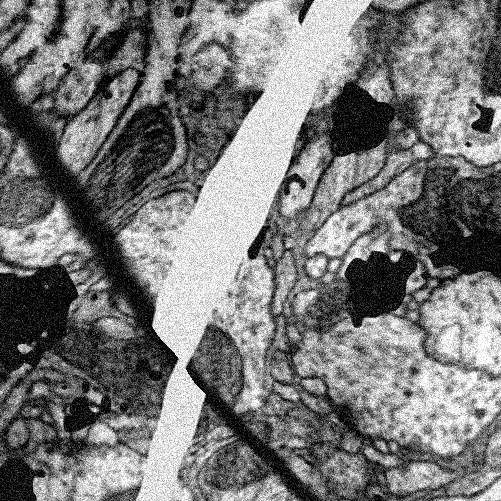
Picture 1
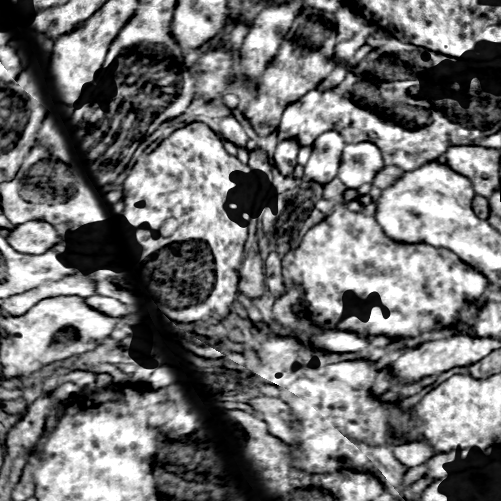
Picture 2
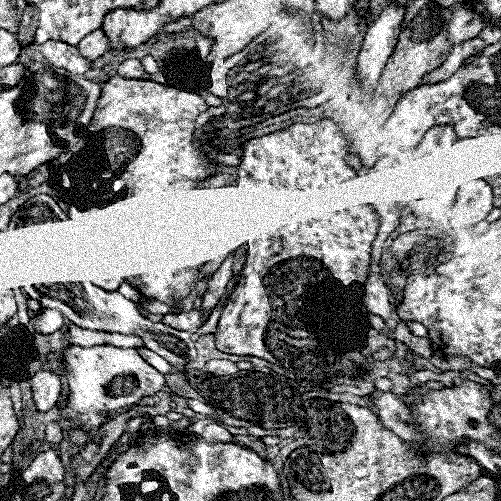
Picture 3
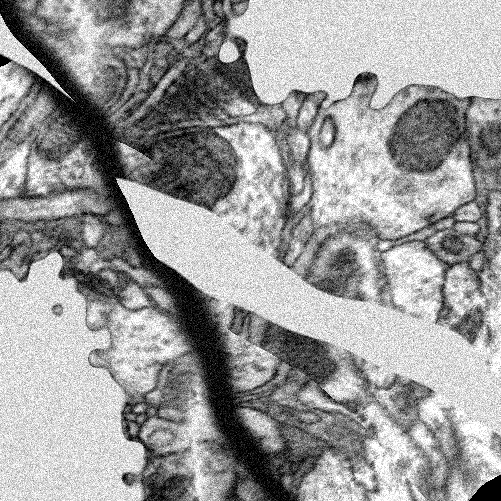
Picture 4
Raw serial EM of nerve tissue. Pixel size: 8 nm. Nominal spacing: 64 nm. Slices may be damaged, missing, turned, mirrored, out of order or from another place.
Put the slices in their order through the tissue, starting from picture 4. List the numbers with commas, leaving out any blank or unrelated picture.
4, 1, 3, 2

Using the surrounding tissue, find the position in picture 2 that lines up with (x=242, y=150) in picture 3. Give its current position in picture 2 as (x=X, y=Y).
(x=127, y=186)

